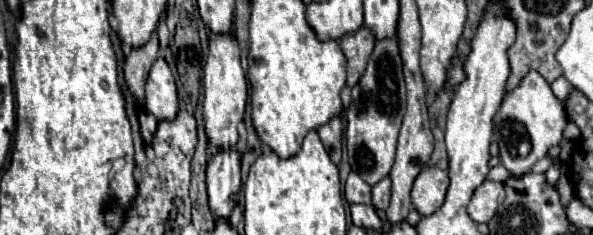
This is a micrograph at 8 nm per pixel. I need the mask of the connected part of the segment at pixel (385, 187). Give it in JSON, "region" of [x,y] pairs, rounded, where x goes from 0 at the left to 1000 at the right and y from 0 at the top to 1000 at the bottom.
{"region":[[[649,757],[629,791],[626,868],[642,868],[642,894],[649,894],[656,877],[656,843],[659,843],[659,766]]]}

